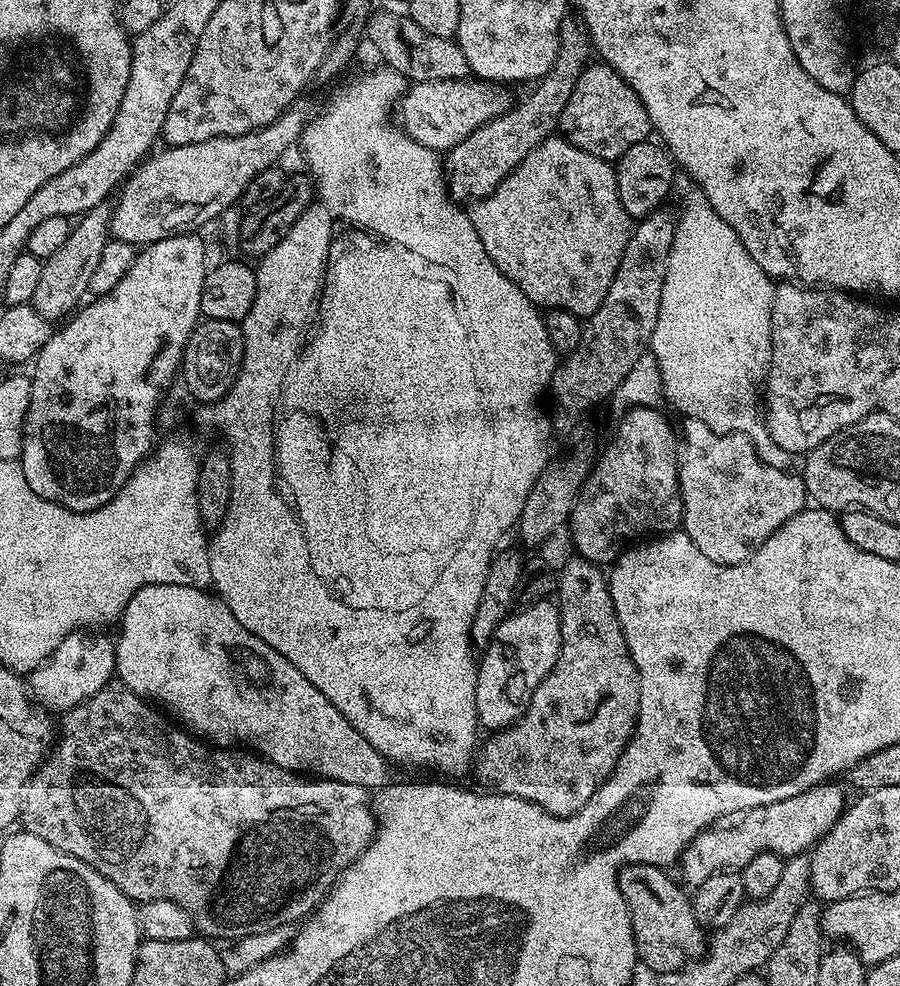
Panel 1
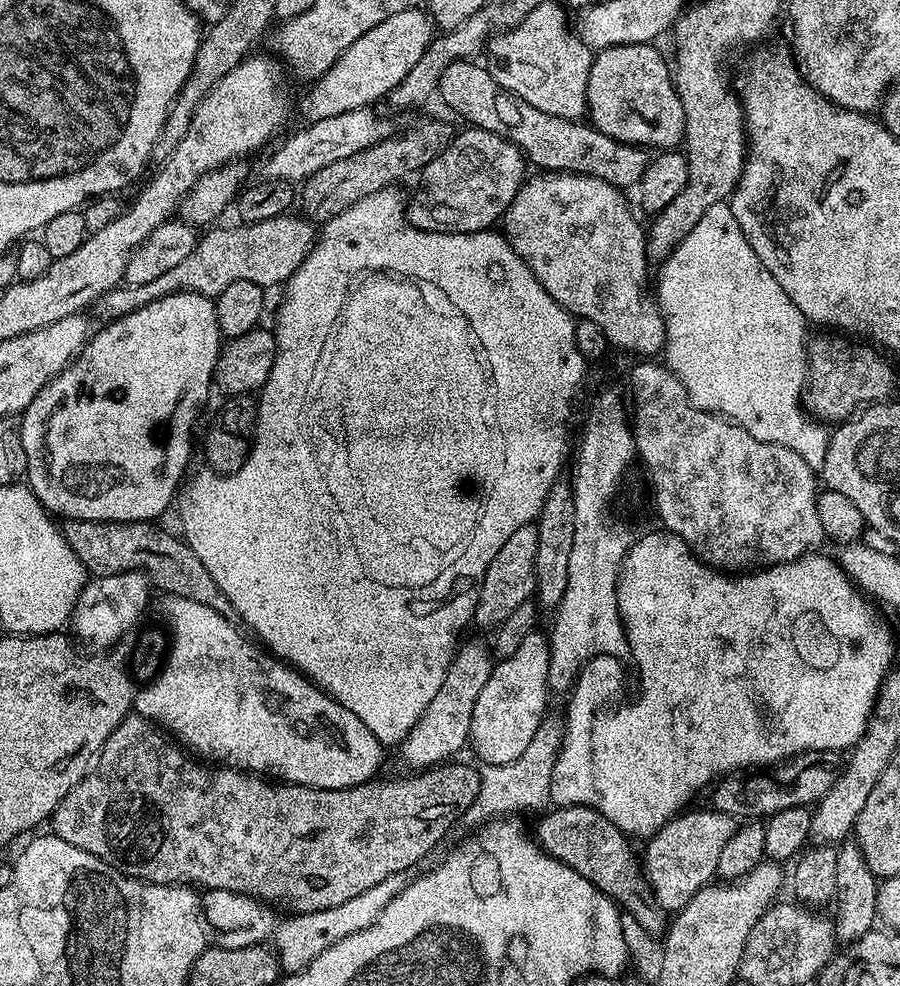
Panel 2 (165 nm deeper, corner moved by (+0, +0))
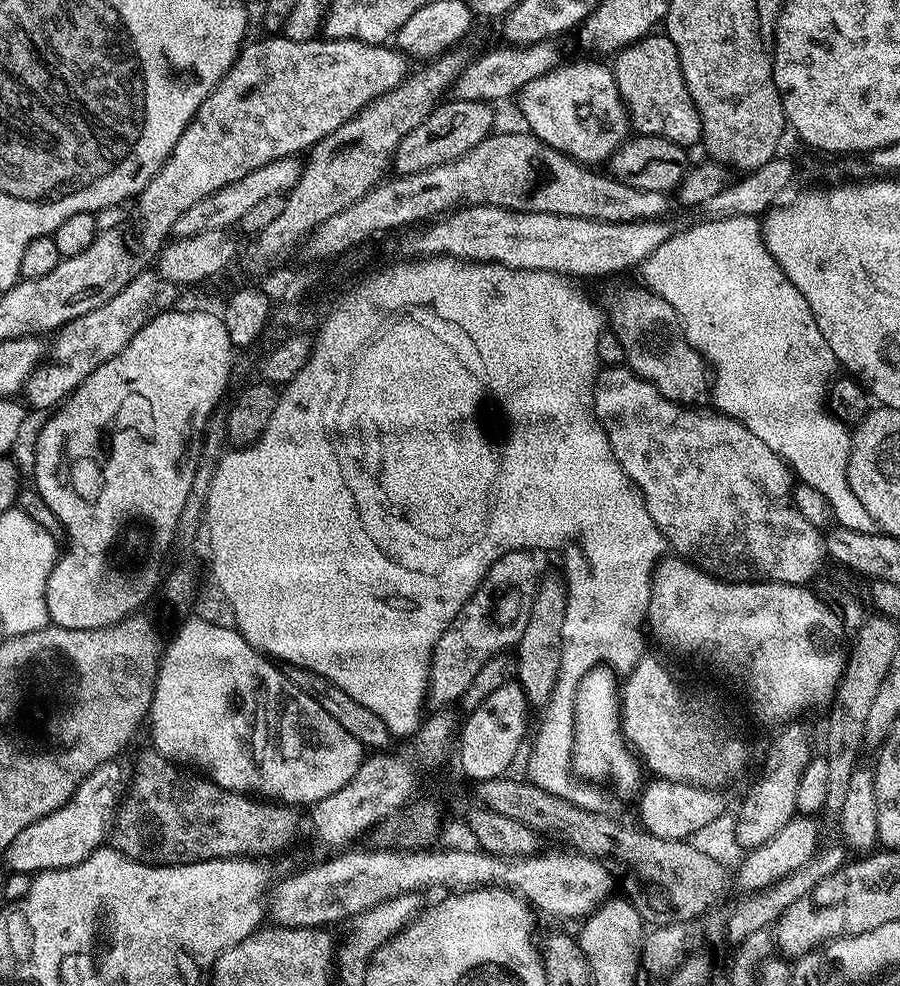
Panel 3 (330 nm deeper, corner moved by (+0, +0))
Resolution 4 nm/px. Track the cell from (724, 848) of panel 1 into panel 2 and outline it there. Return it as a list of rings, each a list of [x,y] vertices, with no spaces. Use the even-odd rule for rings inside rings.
[[[706,808],[706,810],[694,810],[688,814],[687,812],[681,813],[647,839],[646,852],[642,854],[642,867],[645,877],[652,887],[653,897],[665,911],[680,911],[698,890],[713,881],[716,876],[718,857],[722,854],[723,847],[730,842],[737,827],[737,817],[713,808]]]

